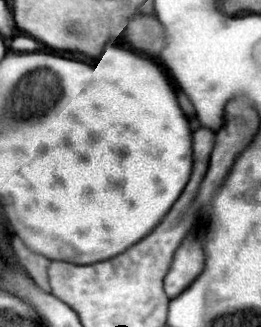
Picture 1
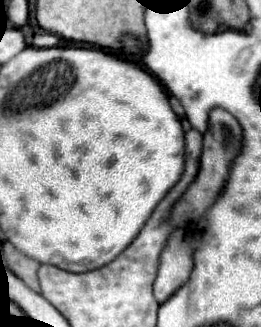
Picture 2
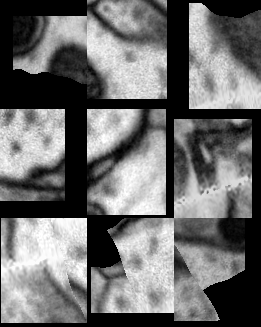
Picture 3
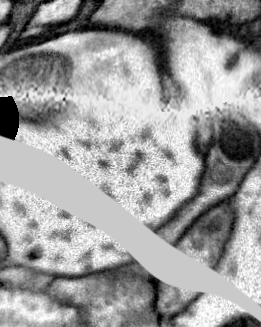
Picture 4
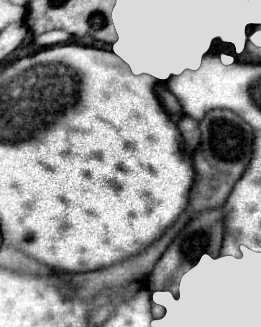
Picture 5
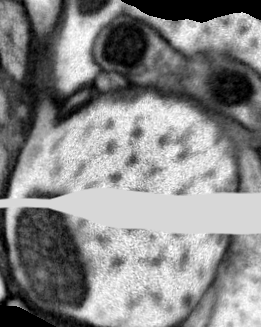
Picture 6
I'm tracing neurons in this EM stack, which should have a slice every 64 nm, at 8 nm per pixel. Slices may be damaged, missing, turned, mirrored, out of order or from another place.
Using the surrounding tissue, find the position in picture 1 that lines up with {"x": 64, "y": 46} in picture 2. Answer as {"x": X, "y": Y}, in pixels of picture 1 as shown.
{"x": 46, "y": 54}

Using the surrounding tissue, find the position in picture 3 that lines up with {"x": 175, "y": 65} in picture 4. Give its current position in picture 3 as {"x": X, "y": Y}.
{"x": 125, "y": 164}

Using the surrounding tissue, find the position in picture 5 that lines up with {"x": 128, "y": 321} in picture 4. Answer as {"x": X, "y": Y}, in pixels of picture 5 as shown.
{"x": 119, "y": 319}

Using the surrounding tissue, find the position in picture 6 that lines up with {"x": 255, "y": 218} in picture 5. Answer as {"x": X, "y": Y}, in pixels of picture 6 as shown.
{"x": 217, "y": 30}

